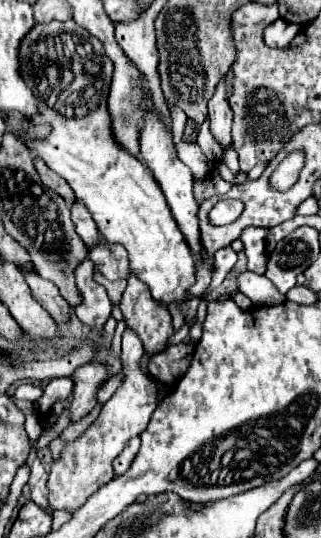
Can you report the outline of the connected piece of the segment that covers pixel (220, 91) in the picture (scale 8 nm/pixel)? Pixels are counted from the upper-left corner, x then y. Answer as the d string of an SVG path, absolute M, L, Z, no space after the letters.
M222 78L214 90L214 96L208 100L208 116L210 116L210 130L218 138L218 142L226 148L232 144L230 128L232 128L232 108L228 102L228 84Z

